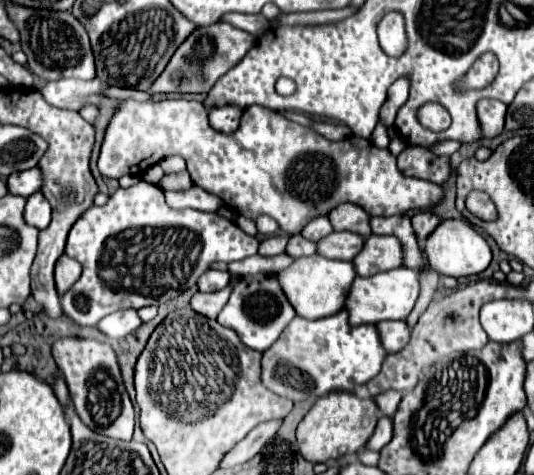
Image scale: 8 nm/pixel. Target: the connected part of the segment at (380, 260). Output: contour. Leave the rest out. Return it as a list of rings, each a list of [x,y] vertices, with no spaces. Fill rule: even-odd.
[[[370,235],[366,245],[358,257],[354,257],[354,265],[358,265],[358,275],[368,277],[378,271],[390,271],[404,265],[404,249],[398,237],[380,237]]]

